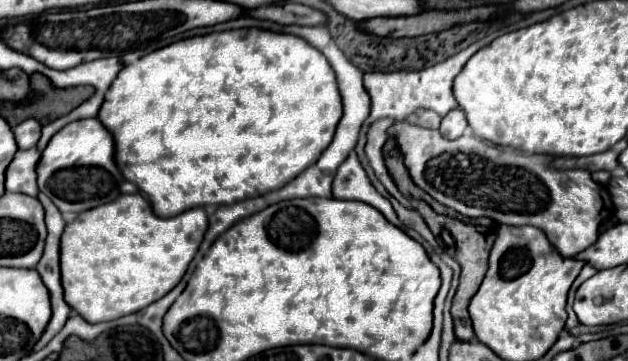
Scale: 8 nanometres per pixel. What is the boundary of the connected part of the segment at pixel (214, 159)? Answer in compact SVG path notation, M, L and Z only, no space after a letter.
M261 28L227 30L227 32L213 32L213 34L173 42L125 66L121 74L115 78L113 86L109 88L109 94L105 94L105 106L101 106L99 120L115 138L115 162L121 174L129 182L135 182L139 186L139 190L149 198L153 212L157 216L177 216L193 206L233 204L245 198L253 198L269 190L281 188L285 182L293 180L297 174L301 174L301 170L317 162L317 158L321 156L321 150L329 146L333 138L333 130L341 120L341 94L337 88L335 72L327 62L327 58L319 50L309 46L309 42L305 42L303 38L297 38L295 34L279 34L279 32L269 32Z

